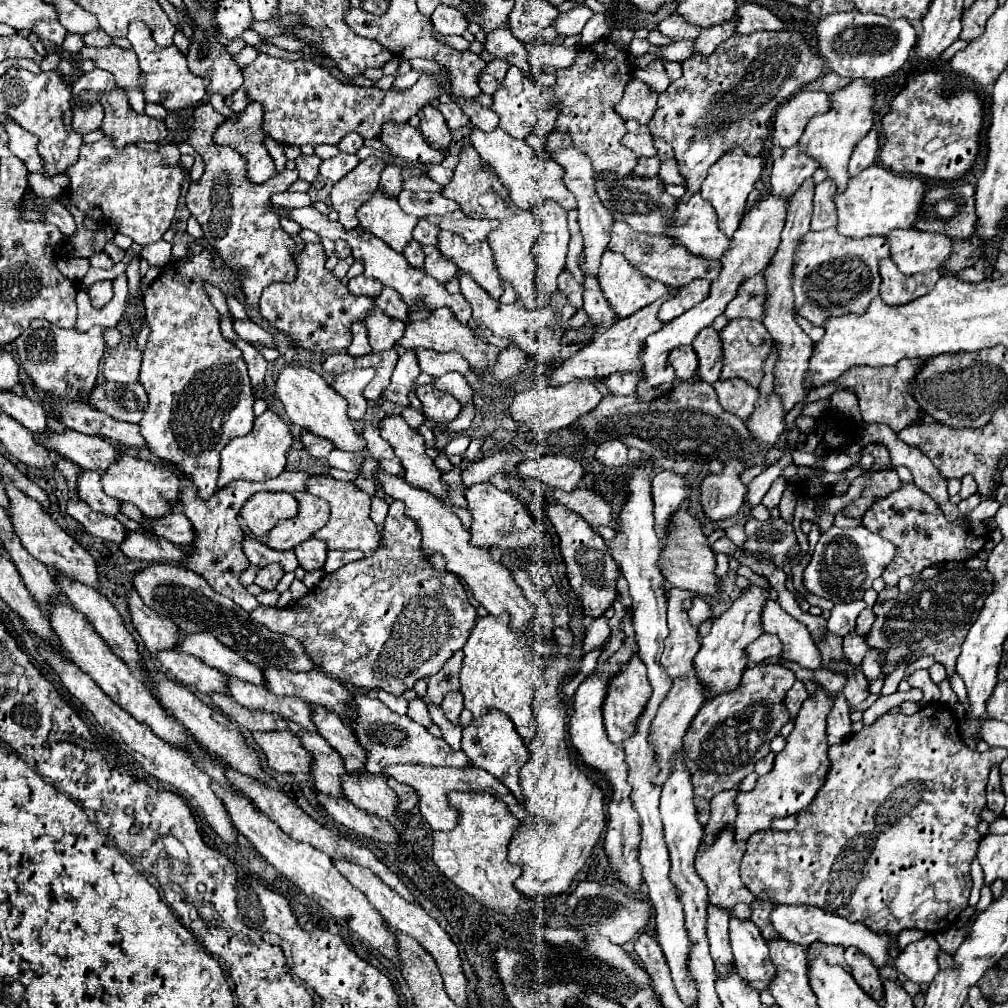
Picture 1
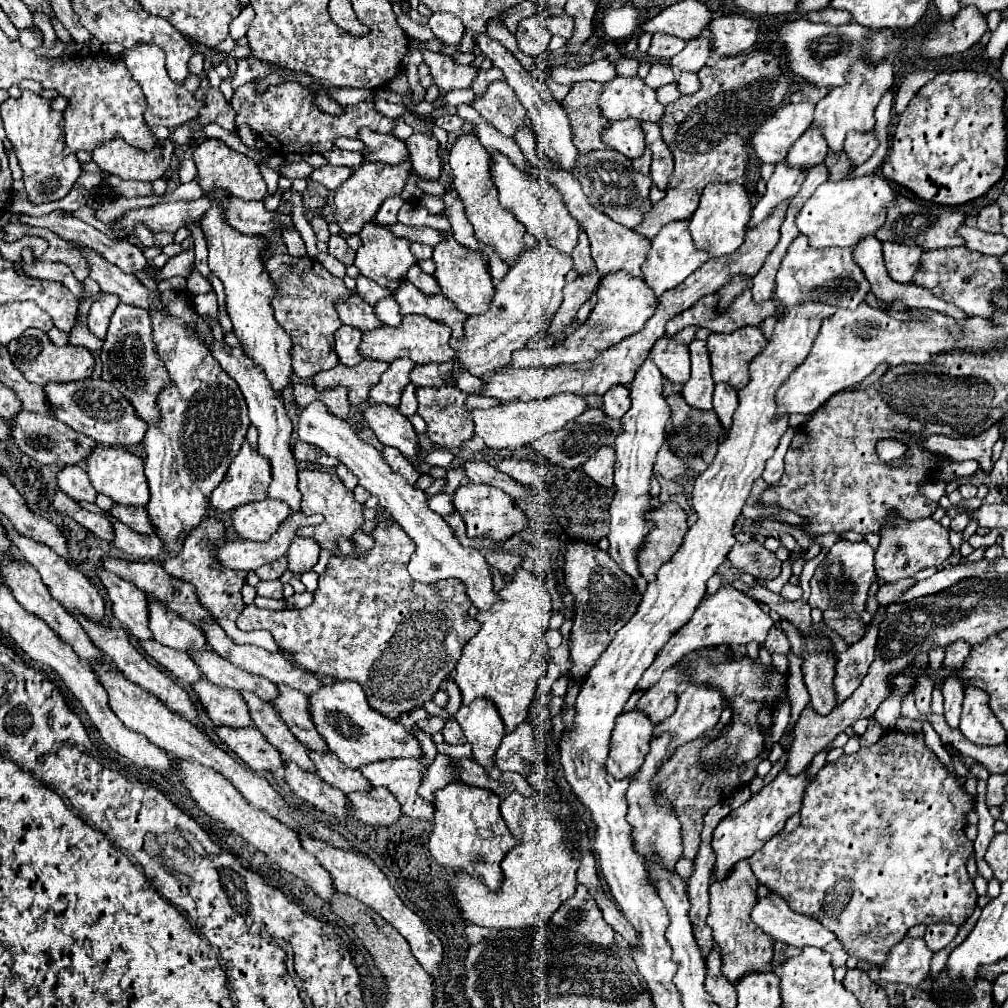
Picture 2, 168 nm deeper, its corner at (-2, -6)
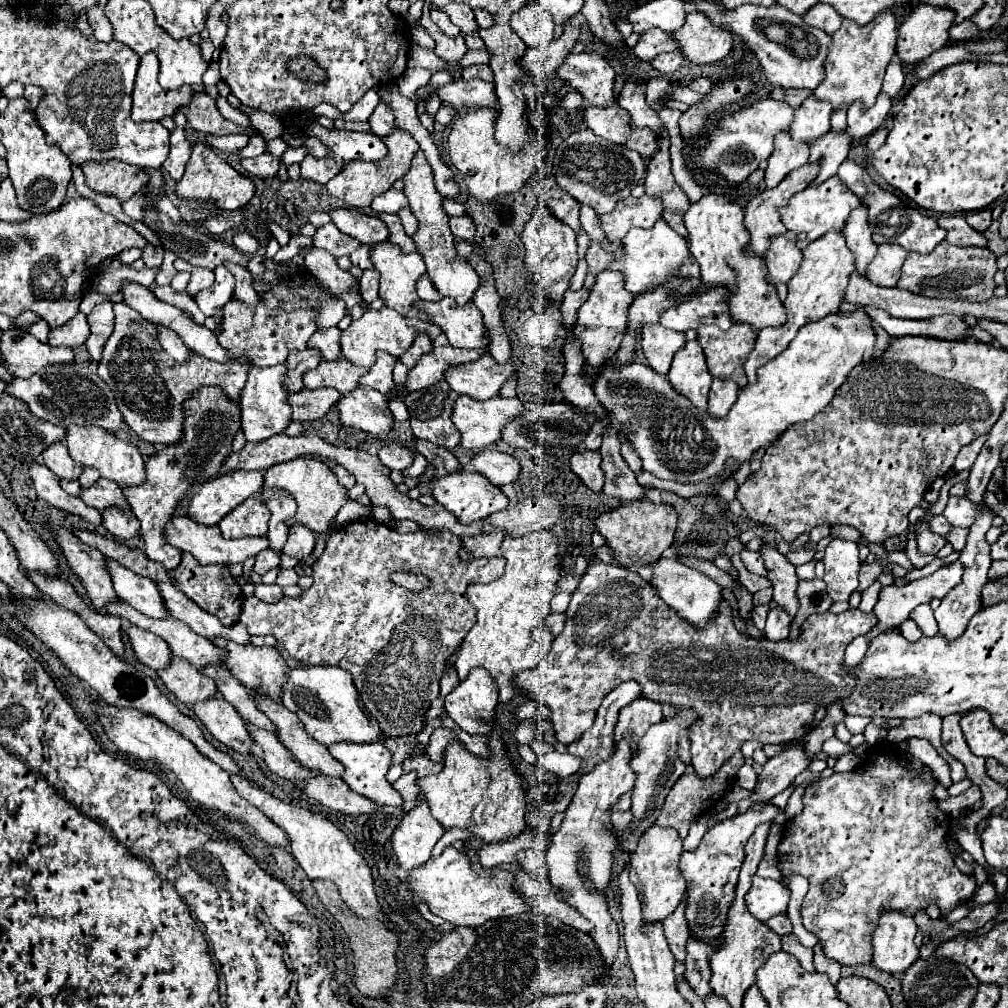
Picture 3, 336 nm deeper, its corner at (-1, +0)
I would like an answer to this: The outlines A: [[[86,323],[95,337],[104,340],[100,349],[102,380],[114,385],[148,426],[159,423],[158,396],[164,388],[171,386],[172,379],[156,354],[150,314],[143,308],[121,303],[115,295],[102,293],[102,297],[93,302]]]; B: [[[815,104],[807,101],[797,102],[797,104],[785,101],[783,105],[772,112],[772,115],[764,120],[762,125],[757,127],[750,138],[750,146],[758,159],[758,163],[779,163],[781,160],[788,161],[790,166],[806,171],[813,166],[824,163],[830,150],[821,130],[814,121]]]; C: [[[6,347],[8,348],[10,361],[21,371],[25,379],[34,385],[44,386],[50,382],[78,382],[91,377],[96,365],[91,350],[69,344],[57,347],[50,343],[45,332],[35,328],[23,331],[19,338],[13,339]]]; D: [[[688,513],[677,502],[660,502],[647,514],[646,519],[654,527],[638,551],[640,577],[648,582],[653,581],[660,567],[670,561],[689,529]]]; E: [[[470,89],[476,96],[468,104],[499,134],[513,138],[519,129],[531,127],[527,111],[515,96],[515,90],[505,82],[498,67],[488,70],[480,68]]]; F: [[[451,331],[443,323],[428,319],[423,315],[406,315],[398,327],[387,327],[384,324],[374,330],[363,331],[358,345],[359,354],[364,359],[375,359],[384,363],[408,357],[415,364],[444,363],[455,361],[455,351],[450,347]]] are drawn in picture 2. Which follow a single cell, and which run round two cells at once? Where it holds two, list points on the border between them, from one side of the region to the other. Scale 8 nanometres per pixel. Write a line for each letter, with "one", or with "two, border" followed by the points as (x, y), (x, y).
A: two, border (119, 301), (110, 316), (104, 340)
B: two, border (811, 123), (792, 143), (788, 149), (786, 159)
C: one
D: one
E: two, border (503, 80), (495, 80), (481, 94), (476, 96)
F: one

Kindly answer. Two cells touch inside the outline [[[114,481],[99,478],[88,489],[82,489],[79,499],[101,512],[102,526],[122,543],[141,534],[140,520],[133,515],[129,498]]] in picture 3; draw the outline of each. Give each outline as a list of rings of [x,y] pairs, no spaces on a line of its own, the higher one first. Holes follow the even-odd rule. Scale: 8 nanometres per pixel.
[[[99,478],[90,488],[82,489],[79,499],[100,512],[105,512],[105,509],[109,508],[118,508],[123,512],[131,513],[129,498],[122,492],[122,487],[114,481]]]
[[[109,508],[101,512],[101,515],[102,526],[120,543],[141,534],[140,520],[133,515],[133,512],[128,513],[118,508]]]

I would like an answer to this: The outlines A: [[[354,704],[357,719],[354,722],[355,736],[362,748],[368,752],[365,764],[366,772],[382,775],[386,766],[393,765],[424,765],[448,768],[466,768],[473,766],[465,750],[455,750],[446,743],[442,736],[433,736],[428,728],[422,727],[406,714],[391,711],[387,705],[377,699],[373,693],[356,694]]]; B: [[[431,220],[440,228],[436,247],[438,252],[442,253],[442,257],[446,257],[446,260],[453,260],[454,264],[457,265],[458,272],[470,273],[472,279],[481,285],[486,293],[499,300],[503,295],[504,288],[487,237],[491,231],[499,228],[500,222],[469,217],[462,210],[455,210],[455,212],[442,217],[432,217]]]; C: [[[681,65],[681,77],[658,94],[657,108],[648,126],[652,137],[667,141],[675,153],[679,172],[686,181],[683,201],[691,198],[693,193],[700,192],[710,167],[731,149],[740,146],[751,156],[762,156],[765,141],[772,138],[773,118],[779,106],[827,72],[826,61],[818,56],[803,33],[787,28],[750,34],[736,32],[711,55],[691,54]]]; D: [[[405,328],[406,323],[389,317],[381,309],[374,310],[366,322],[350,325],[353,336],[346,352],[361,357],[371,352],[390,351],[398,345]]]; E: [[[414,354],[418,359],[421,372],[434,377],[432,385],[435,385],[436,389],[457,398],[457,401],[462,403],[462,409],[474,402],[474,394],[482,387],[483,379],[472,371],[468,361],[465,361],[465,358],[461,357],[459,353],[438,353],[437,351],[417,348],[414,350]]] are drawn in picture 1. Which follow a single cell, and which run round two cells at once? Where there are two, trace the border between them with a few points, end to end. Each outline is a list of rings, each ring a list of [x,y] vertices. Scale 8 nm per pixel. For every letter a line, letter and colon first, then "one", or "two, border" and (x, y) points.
A: one
B: two, border (440, 230), (447, 229), (456, 232), (468, 242), (486, 240)
C: one
D: two, border (364, 323), (368, 335), (368, 343), (372, 351)
E: two, border (434, 378), (447, 371), (457, 371), (465, 378), (468, 385), (475, 392)

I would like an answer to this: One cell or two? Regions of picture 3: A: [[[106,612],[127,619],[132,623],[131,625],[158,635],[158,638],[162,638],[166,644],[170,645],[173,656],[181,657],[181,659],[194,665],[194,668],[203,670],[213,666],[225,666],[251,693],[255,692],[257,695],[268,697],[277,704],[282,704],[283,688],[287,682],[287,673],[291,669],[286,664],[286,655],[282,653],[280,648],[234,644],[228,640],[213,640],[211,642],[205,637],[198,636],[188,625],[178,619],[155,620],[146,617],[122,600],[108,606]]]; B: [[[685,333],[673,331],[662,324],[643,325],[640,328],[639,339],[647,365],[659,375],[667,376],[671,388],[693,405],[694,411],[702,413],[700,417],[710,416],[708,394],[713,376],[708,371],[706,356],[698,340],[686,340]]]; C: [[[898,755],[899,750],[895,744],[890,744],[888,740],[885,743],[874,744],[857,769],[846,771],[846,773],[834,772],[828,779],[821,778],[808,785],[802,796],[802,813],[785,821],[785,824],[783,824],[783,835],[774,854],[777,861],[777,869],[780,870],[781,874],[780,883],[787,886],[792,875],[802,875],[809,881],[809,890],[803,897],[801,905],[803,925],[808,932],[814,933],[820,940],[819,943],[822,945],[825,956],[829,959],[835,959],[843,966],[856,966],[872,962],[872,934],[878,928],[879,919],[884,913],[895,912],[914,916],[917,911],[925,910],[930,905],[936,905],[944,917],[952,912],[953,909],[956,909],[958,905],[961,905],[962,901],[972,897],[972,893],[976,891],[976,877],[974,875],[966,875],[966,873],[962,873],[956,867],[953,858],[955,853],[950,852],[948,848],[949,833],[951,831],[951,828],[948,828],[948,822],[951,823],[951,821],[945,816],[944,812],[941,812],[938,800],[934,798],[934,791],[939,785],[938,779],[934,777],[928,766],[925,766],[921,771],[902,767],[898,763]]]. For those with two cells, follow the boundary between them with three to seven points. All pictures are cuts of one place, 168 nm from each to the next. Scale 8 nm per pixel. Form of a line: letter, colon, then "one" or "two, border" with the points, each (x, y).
A: two, border (212, 642), (222, 645), (228, 651), (225, 665)
B: two, border (687, 342), (671, 360), (667, 375)
C: one

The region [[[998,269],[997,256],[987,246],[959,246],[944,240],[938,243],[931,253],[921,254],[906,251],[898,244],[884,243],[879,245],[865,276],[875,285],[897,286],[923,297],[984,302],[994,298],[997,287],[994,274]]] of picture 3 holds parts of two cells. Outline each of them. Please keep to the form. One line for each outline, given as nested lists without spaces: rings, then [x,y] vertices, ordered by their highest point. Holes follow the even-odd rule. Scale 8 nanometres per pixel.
[[[944,240],[931,253],[908,252],[897,287],[923,297],[984,302],[994,298],[994,274],[998,269],[997,256],[987,246],[959,246]]]
[[[894,243],[879,245],[873,261],[866,269],[867,280],[884,287],[897,286],[908,252]]]

